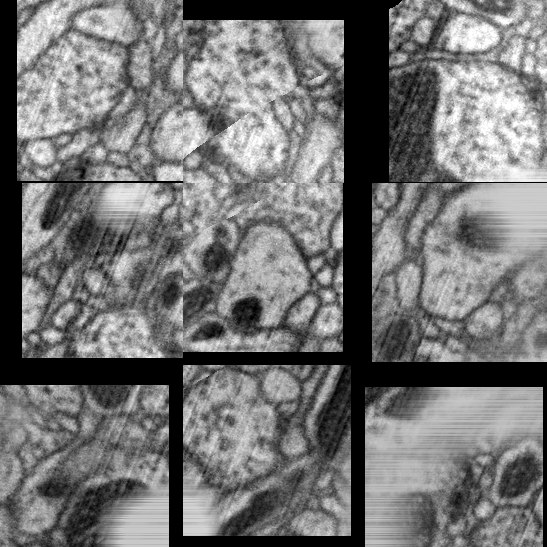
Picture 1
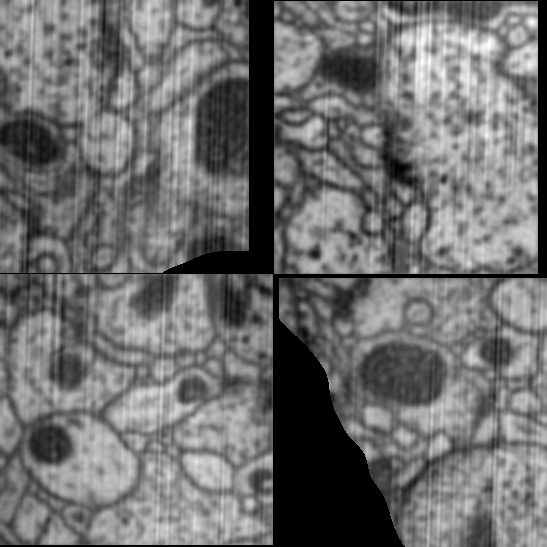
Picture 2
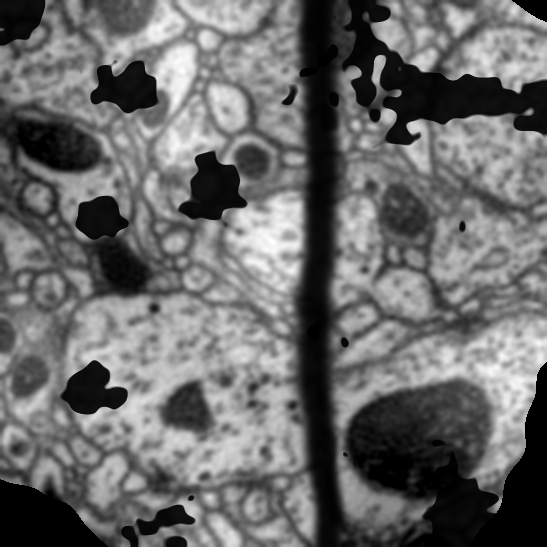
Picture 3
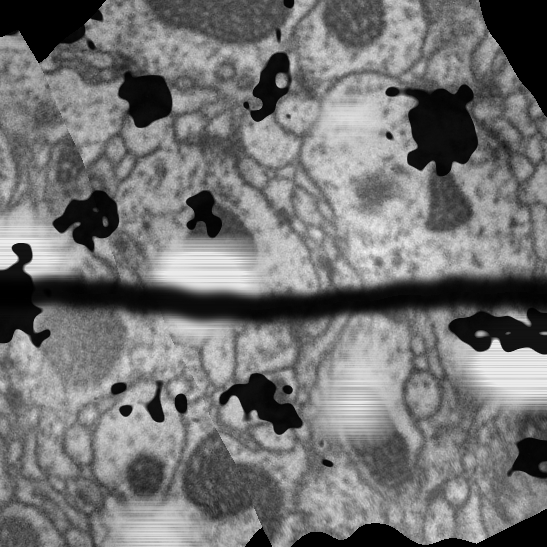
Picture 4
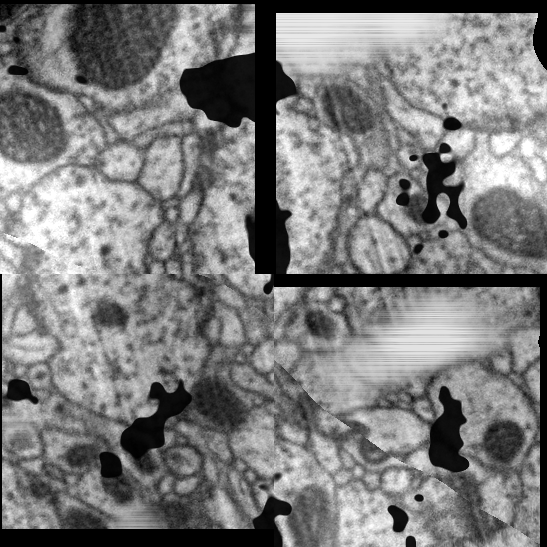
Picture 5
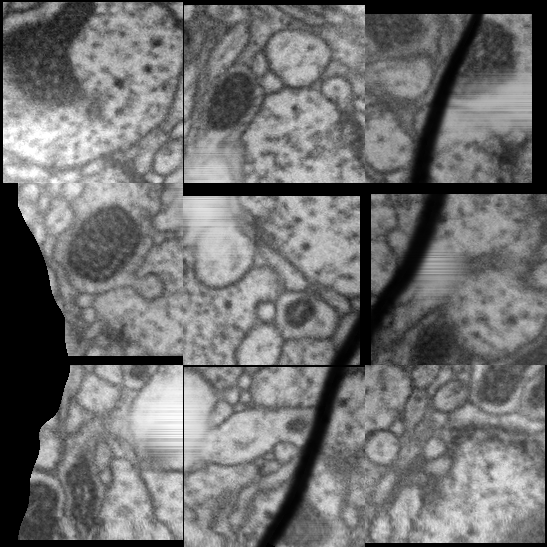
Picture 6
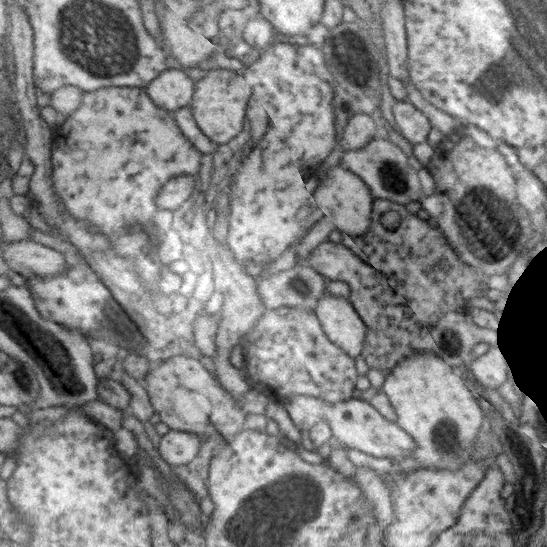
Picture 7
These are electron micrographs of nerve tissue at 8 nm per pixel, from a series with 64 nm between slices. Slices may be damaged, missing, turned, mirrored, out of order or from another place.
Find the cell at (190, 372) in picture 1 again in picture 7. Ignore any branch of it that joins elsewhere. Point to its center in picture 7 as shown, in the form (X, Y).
(218, 104)

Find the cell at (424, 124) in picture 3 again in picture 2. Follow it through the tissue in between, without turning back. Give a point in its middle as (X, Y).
(516, 428)

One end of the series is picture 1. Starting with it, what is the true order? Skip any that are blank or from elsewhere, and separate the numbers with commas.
1, 7, 6, 2, 5, 3, 4

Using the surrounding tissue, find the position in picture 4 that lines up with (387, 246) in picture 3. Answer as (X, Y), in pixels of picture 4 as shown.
(128, 168)

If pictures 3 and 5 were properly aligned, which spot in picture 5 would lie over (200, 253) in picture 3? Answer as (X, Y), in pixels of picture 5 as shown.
(259, 334)

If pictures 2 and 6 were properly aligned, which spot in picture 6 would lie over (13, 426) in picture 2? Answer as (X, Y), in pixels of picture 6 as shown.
(139, 487)

